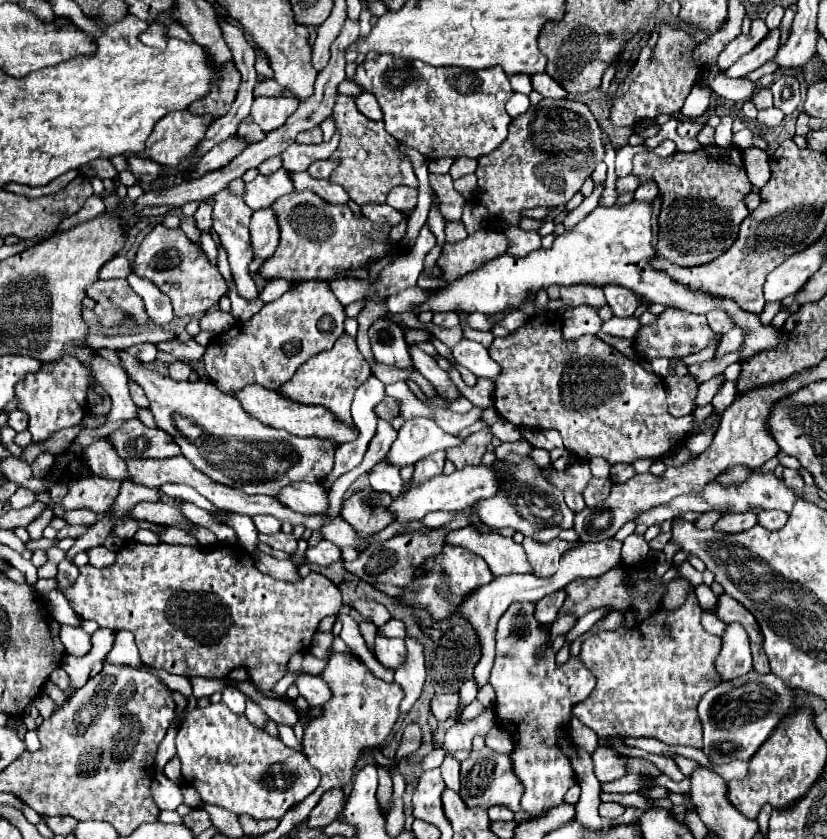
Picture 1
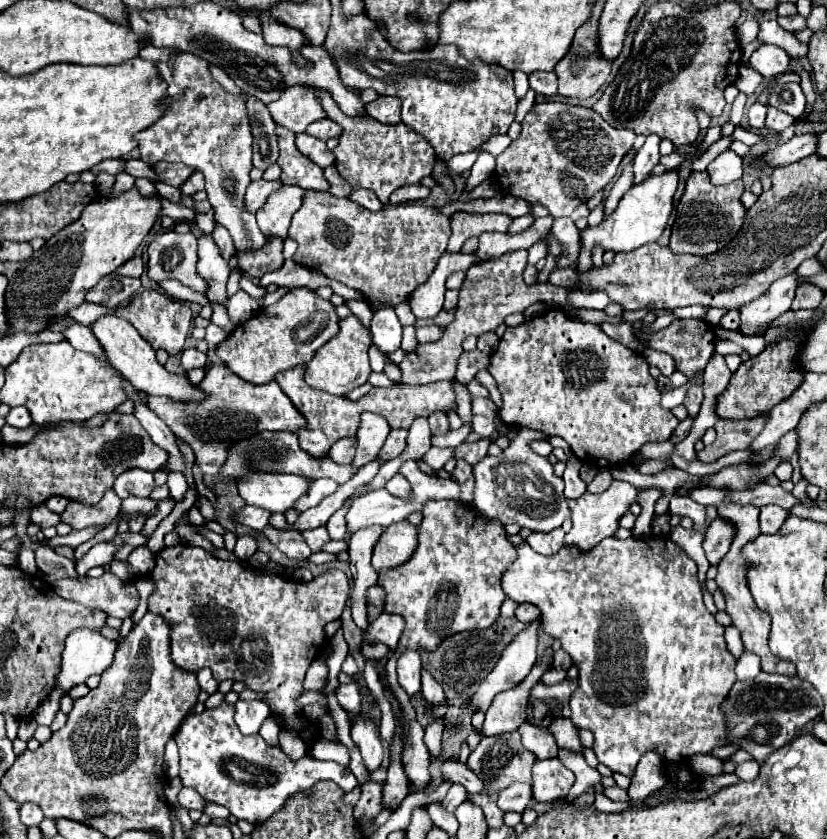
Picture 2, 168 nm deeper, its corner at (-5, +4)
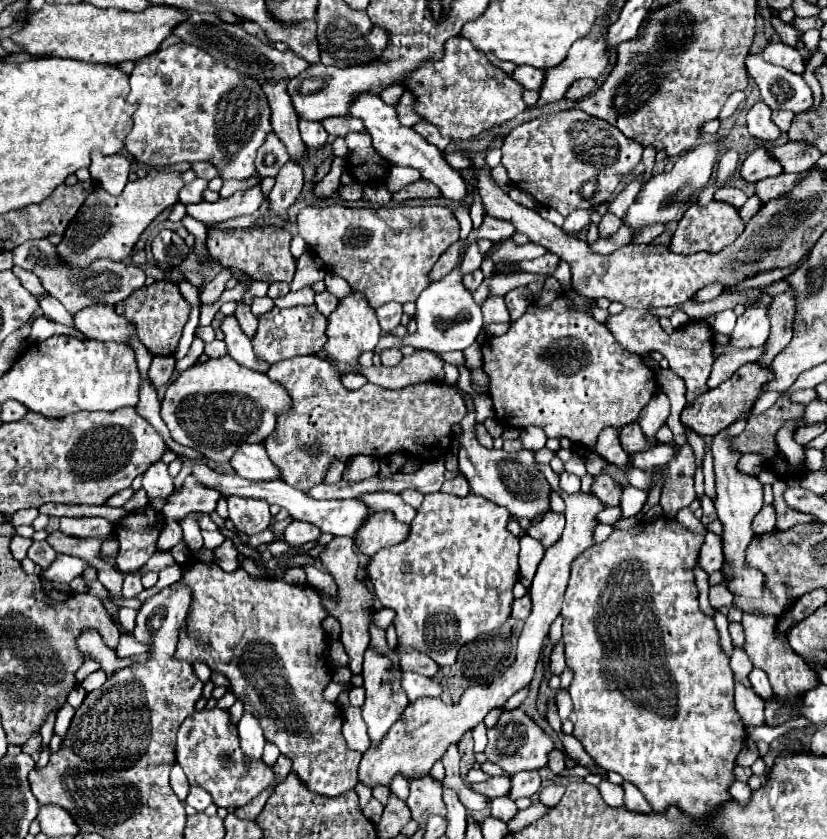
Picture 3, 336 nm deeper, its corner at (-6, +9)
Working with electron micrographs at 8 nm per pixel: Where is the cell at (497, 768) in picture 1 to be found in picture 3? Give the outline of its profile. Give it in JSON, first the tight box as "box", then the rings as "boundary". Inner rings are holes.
{"box":[485,709,555,775],"boundary":[[[521,709],[505,711],[499,717],[497,725],[487,731],[487,735],[489,735],[489,745],[485,749],[487,759],[491,763],[499,765],[509,775],[515,775],[515,773],[527,771],[527,769],[541,769],[541,767],[545,767],[547,765],[547,755],[555,747],[551,737],[531,717],[527,717]]]}

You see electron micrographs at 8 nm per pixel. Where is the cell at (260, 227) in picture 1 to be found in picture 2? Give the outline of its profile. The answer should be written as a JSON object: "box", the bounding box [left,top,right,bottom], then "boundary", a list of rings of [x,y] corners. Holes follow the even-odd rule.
{"box":[256,186,304,240],"boundary":[[[282,186],[278,192],[274,192],[266,204],[256,212],[258,226],[266,238],[282,238],[286,240],[288,228],[292,222],[294,212],[302,204],[304,190],[298,186]]]}

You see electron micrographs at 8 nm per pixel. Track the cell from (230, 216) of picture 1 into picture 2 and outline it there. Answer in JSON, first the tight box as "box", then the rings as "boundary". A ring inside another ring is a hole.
{"box":[138,44,266,250],"boundary":[[[144,44],[138,56],[158,62],[158,72],[168,82],[168,90],[172,94],[184,90],[184,96],[176,100],[158,122],[138,134],[140,158],[150,166],[166,160],[182,162],[194,170],[200,170],[206,176],[206,192],[214,210],[214,220],[230,232],[236,250],[258,250],[258,246],[266,244],[266,236],[258,228],[256,216],[244,206],[244,192],[250,184],[252,168],[252,134],[246,118],[244,98],[232,96],[220,84],[216,84],[210,78],[208,64],[194,54],[178,54],[174,70],[166,64],[170,48],[160,50]]]}

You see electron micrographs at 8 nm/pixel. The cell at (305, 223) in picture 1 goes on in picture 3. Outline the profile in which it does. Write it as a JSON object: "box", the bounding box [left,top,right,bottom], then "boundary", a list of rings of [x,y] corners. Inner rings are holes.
{"box":[297,207,459,309],"boundary":[[[305,207],[297,217],[297,231],[309,243],[309,249],[325,263],[329,273],[343,277],[351,289],[363,293],[373,309],[383,303],[417,301],[419,293],[431,283],[429,271],[435,261],[459,239],[459,221],[447,207],[379,207],[379,209],[349,209],[349,207]]]}

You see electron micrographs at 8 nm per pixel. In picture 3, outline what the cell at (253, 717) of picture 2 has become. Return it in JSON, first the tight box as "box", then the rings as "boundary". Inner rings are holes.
{"box":[239,713,265,759],"boundary":[[[245,713],[243,719],[239,721],[239,739],[241,739],[241,749],[245,757],[261,759],[265,737],[263,737],[259,721],[251,713]]]}

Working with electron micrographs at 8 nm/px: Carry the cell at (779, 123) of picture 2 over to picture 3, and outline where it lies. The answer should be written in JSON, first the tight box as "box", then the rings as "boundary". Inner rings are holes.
{"box":[773,111,793,131],"boundary":[[[773,111],[773,123],[781,129],[781,131],[787,131],[791,121],[793,121],[793,113],[791,111]]]}

